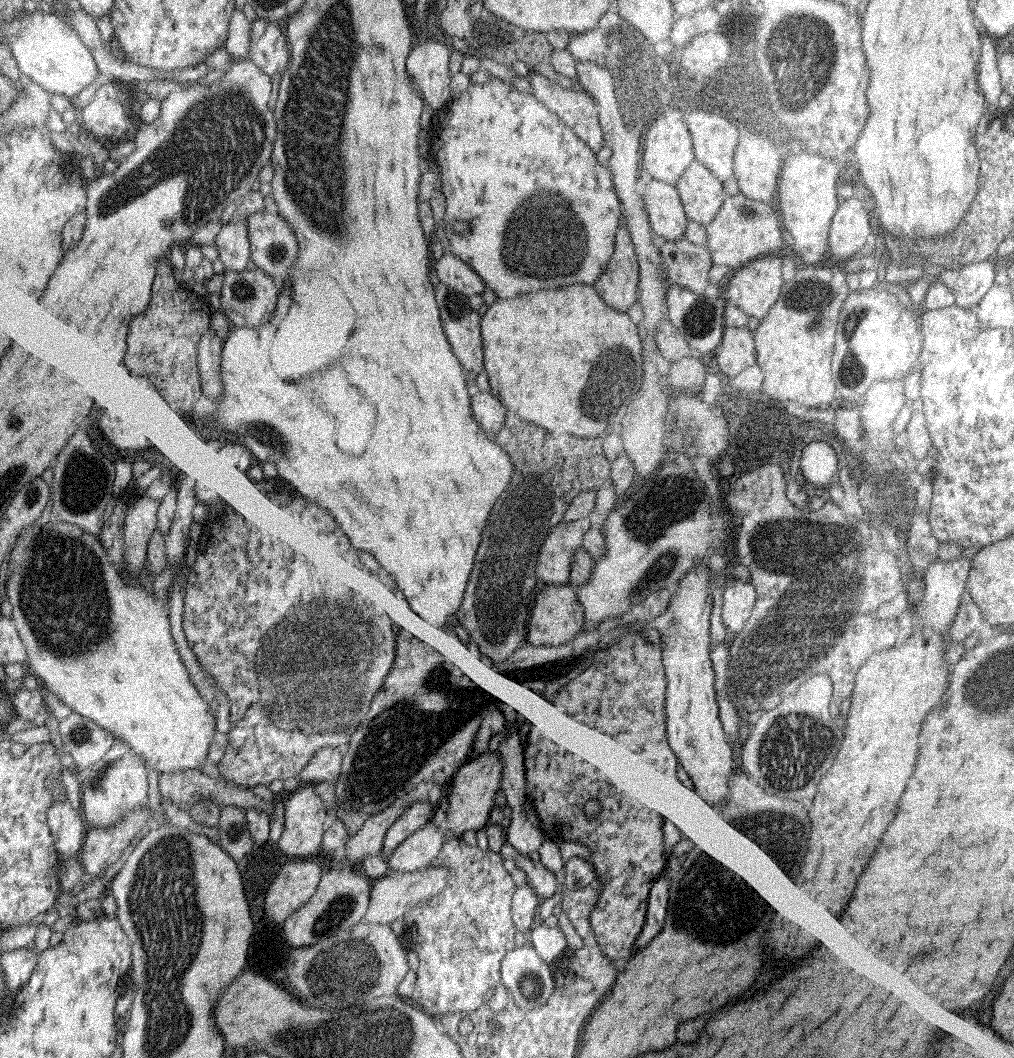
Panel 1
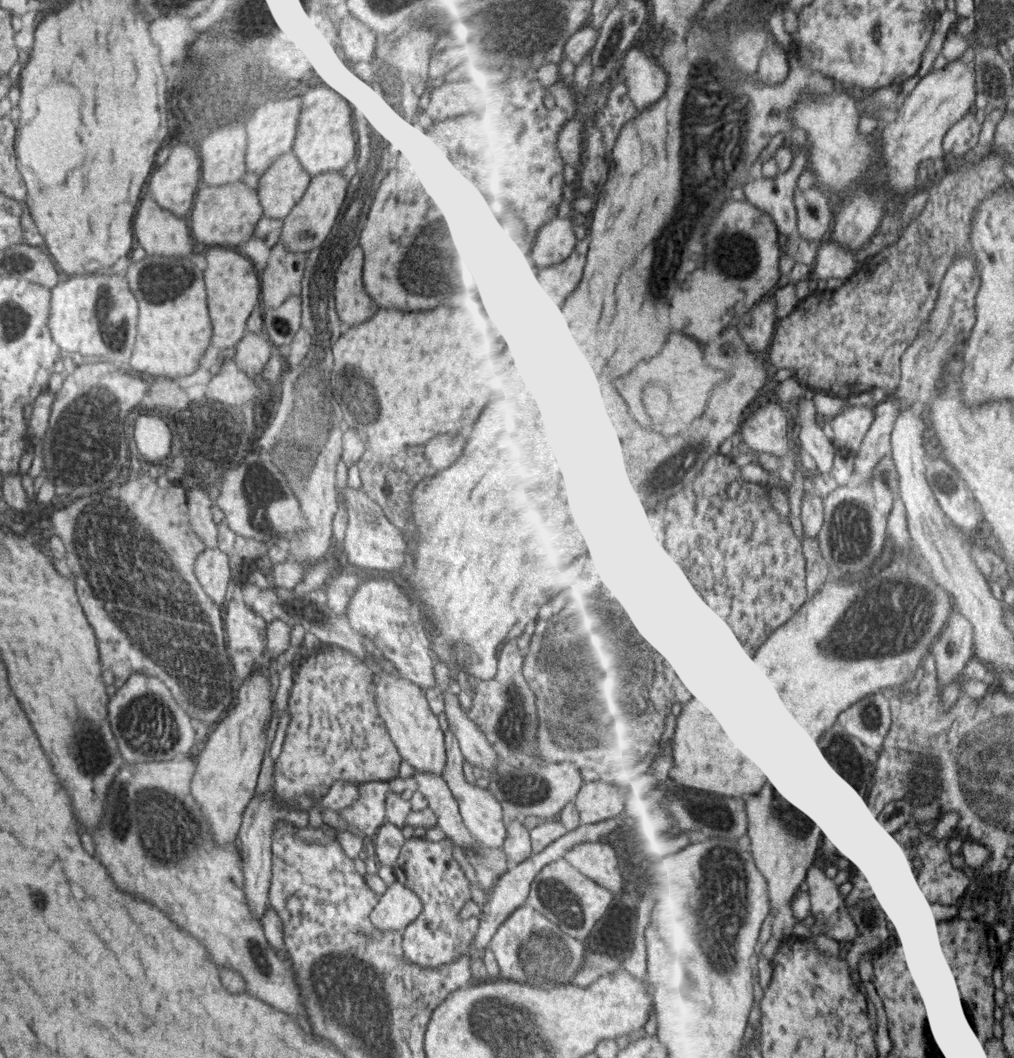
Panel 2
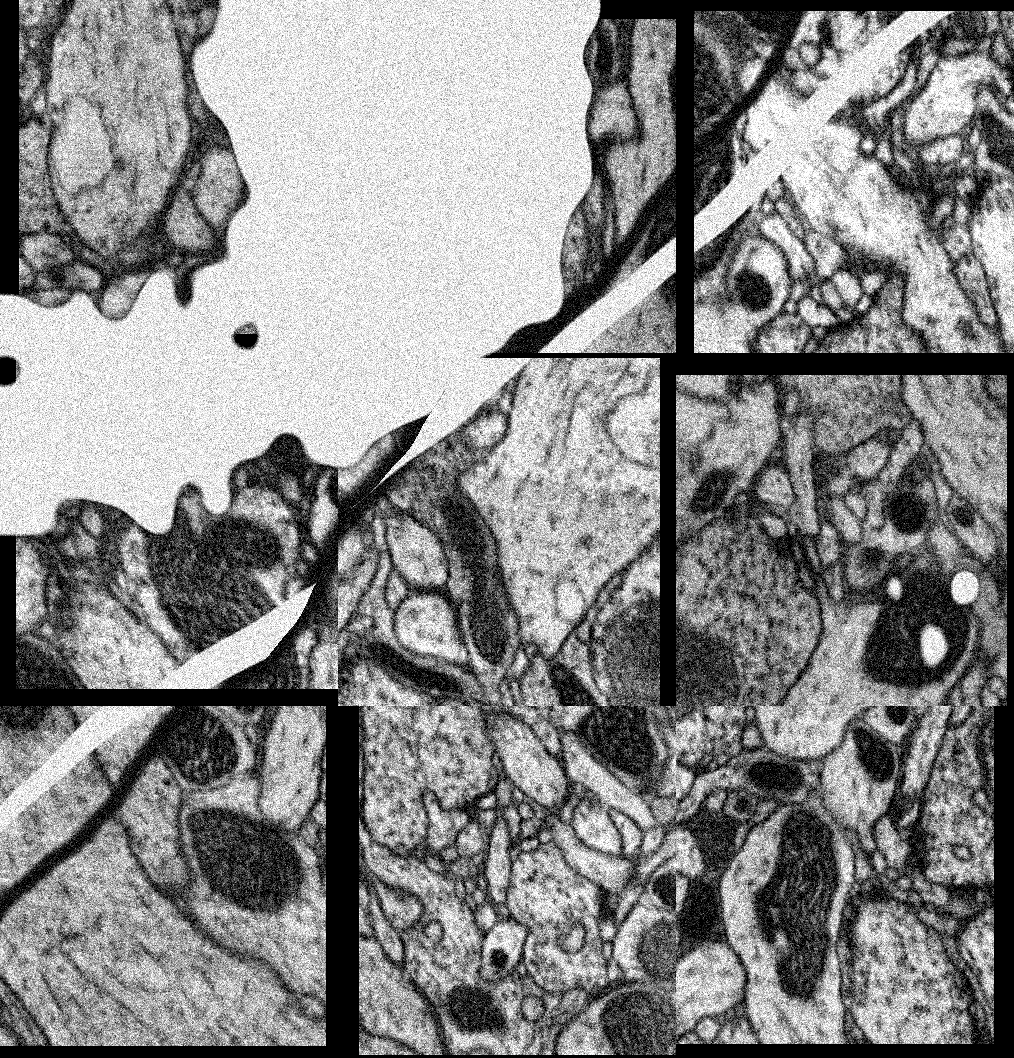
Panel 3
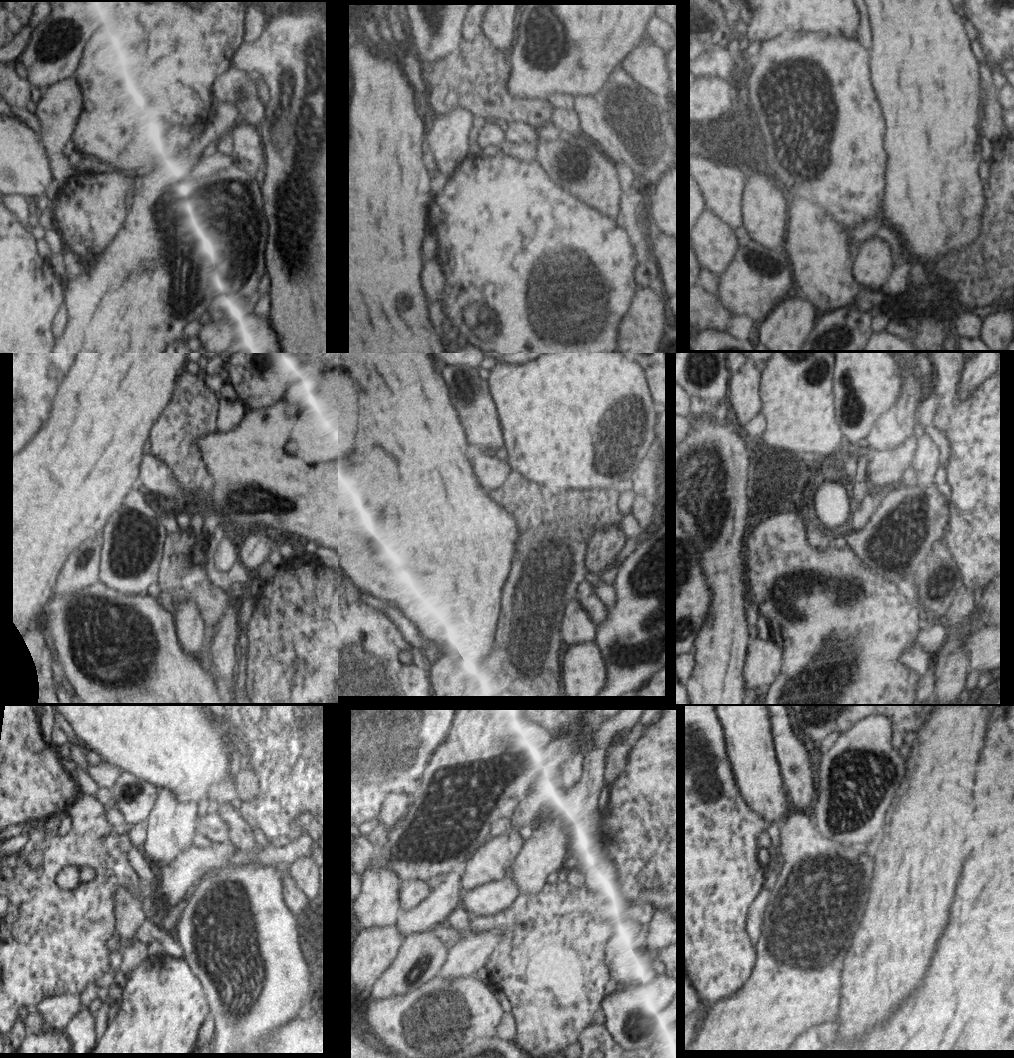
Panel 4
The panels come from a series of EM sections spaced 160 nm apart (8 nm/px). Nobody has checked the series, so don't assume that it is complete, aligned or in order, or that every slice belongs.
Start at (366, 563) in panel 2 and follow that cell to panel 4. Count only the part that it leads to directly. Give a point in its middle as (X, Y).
(578, 627)

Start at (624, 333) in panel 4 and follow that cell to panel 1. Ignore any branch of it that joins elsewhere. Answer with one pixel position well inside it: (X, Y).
(617, 286)

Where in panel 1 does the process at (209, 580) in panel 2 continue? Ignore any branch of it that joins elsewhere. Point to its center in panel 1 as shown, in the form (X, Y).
(738, 599)

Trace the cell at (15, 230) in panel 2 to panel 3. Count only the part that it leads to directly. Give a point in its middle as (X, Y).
(45, 252)

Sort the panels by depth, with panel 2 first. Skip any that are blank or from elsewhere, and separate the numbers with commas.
2, 3, 1, 4

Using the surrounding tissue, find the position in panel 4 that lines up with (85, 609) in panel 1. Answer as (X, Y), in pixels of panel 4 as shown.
(155, 673)

